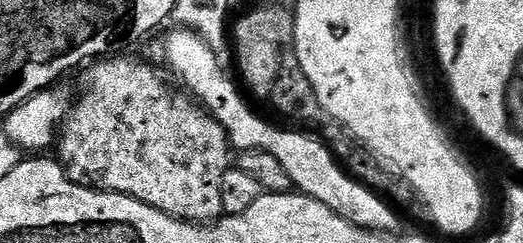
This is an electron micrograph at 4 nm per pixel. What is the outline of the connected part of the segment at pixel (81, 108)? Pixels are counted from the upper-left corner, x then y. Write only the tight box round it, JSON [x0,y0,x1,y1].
[57,57,233,225]

